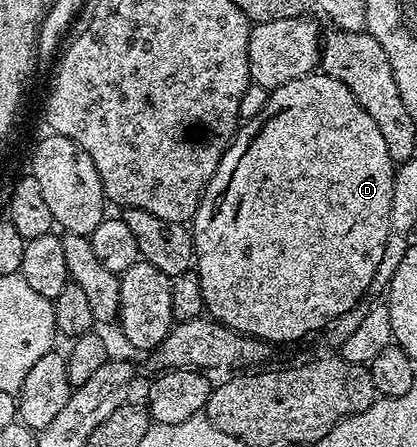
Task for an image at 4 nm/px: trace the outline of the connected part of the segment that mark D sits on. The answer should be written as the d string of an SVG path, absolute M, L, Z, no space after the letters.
M313 72L302 76L298 80L290 80L286 84L282 84L276 90L271 91L266 100L266 104L262 108L262 112L258 112L258 116L247 119L247 121L243 123L242 128L237 129L236 137L228 143L226 152L222 156L222 160L218 164L218 168L214 172L210 184L204 190L200 198L195 217L192 218L190 222L192 245L194 247L194 269L200 276L205 311L207 311L215 321L221 322L223 326L229 326L231 330L235 330L238 334L249 334L252 338L261 338L266 343L275 344L275 342L296 342L299 338L304 338L307 334L314 333L319 326L320 329L327 327L330 320L342 316L347 310L354 309L361 299L363 299L360 297L362 297L364 293L366 295L369 293L372 281L374 280L374 272L378 272L378 264L382 261L382 250L386 248L386 240L390 232L390 196L394 196L395 175L394 163L390 152L386 152L386 140L382 140L382 132L378 132L378 124L374 124L374 120L370 120L370 116L358 104L358 100L350 92L350 88L346 88L346 84L334 80L329 74Z

